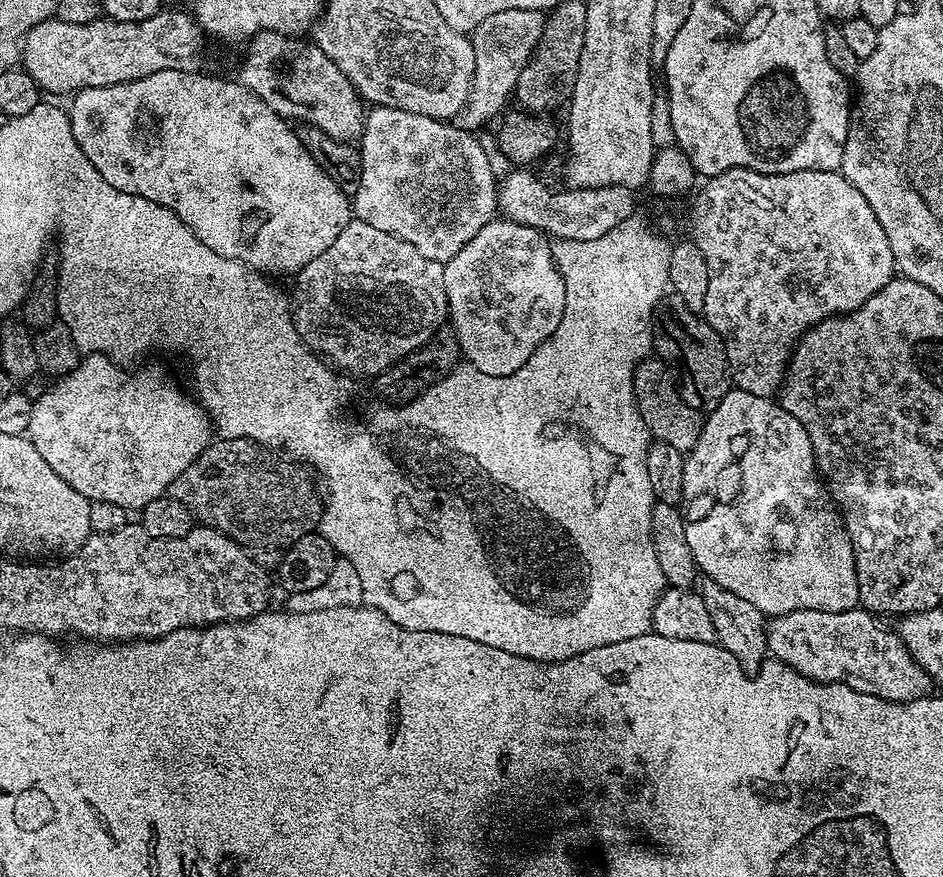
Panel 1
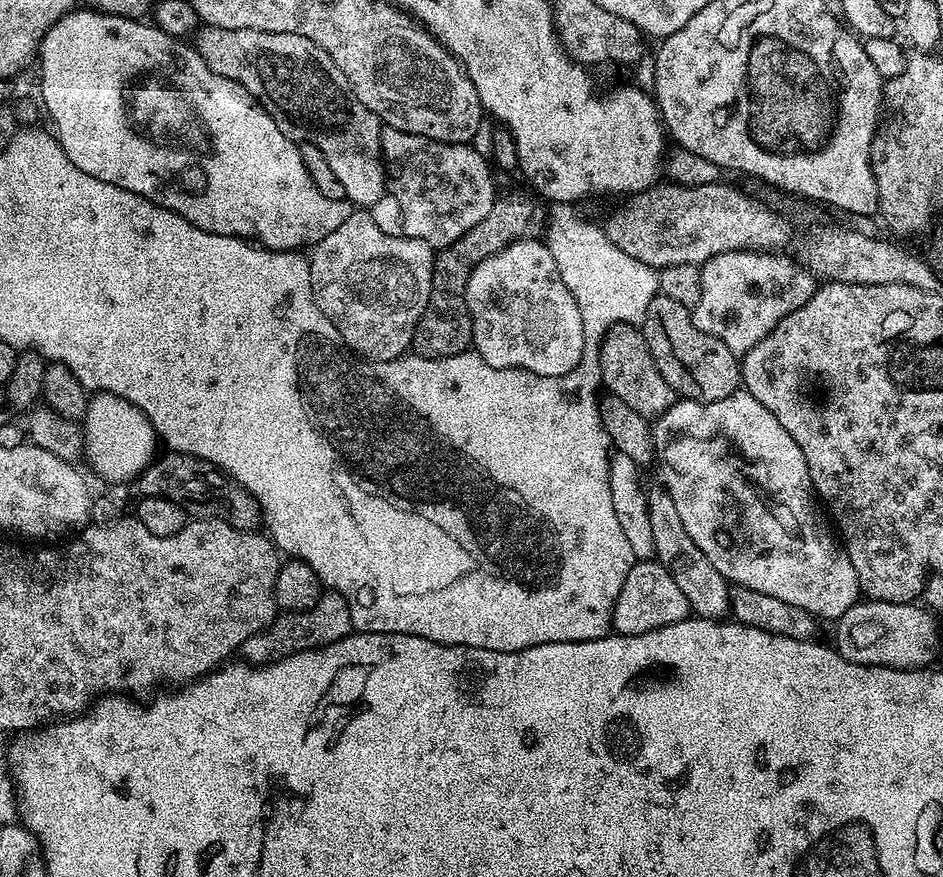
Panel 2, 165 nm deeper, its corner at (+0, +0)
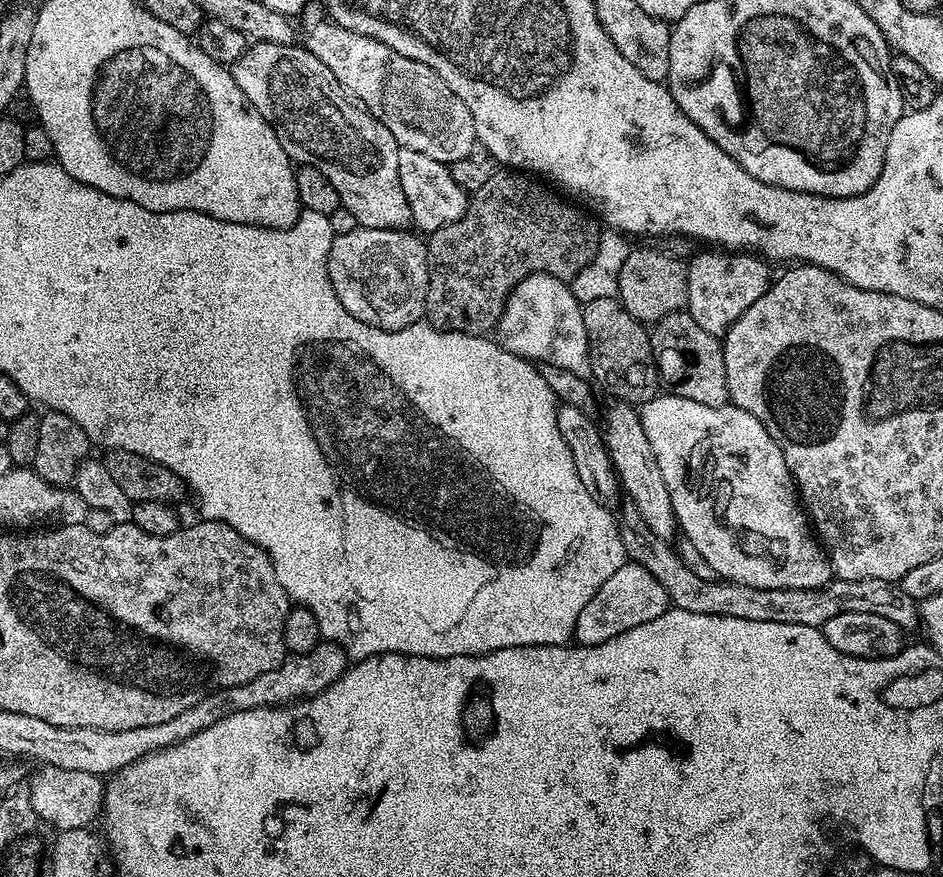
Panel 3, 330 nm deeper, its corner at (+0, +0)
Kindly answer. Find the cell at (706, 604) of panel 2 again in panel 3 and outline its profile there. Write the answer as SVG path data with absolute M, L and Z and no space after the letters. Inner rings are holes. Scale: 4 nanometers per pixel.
M612 402L604 416L604 424L602 420L602 431L604 444L612 459L612 469L620 479L621 489L627 499L628 496L632 499L629 500L631 507L638 510L642 522L646 522L648 529L658 534L658 538L671 541L672 535L678 532L674 506L670 502L670 490L666 490L666 481L662 479L658 458L654 458L654 446L650 446L650 438L646 438L646 430L642 430L639 411L633 405Z

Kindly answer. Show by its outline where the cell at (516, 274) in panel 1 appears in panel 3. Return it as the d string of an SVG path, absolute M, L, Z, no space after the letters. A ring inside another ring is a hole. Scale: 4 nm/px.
M529 275L516 284L496 327L497 341L509 352L533 363L548 363L578 377L589 379L588 335L583 309L571 287L552 275Z

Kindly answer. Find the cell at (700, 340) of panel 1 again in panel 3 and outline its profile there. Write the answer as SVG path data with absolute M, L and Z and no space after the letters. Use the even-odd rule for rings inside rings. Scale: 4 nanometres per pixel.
M686 310L666 314L666 318L657 320L650 335L661 385L671 395L690 398L690 402L702 402L702 406L711 408L729 403L721 337L702 330L702 326L698 326L698 322L694 322L694 318Z

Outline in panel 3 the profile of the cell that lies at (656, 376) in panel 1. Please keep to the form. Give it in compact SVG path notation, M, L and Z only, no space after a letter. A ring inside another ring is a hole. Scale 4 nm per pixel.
M616 296L594 298L582 309L588 335L591 379L597 385L600 383L612 398L625 404L642 406L646 401L654 399L661 382L652 353L649 329L634 319Z

